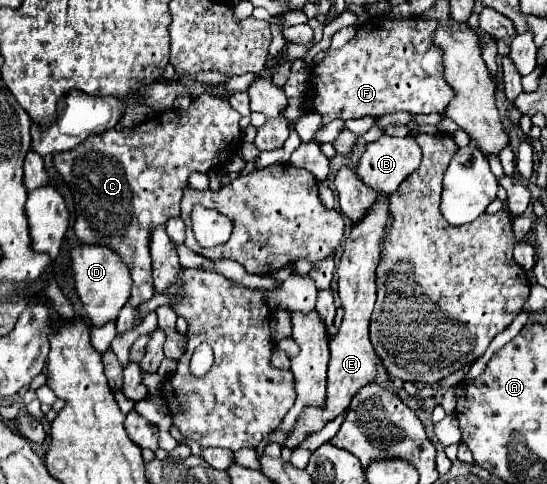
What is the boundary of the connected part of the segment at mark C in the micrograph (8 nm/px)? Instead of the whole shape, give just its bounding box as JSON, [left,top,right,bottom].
[54,93,242,333]

